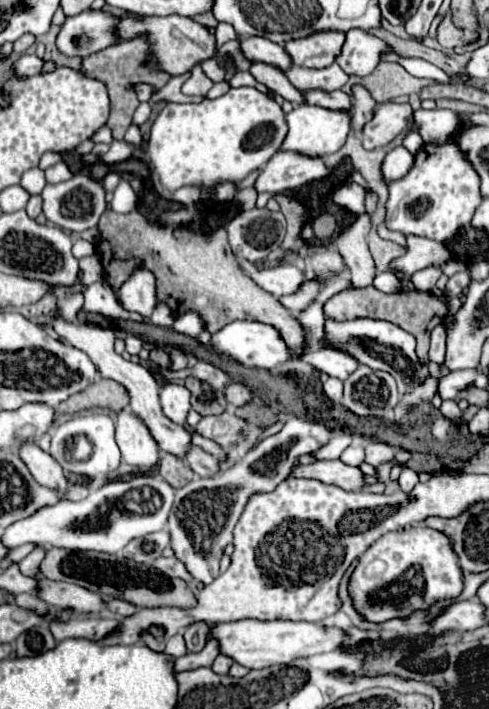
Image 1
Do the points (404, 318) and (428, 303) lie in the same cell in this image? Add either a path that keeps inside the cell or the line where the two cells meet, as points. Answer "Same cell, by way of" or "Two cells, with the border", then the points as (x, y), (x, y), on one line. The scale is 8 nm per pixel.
Same cell, by way of (418, 318)

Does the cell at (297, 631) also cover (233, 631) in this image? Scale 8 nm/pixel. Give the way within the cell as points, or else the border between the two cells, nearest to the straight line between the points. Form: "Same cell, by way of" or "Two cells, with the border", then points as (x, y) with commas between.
Same cell, by way of (265, 631)

